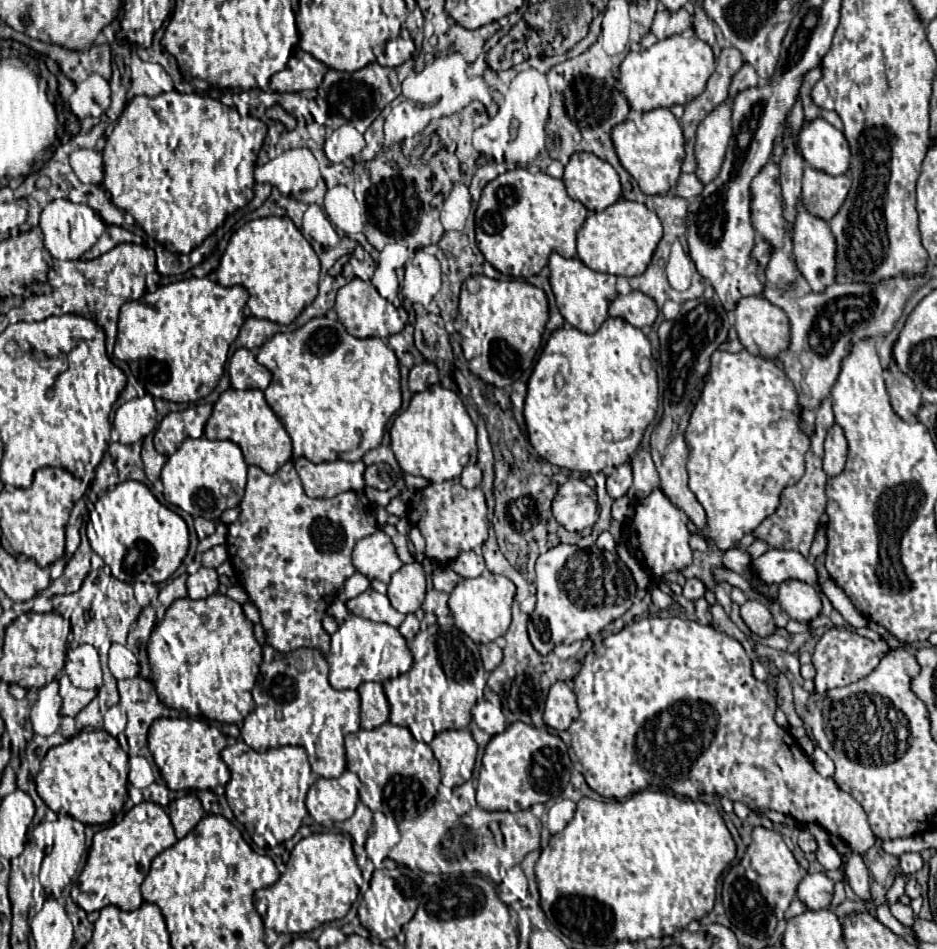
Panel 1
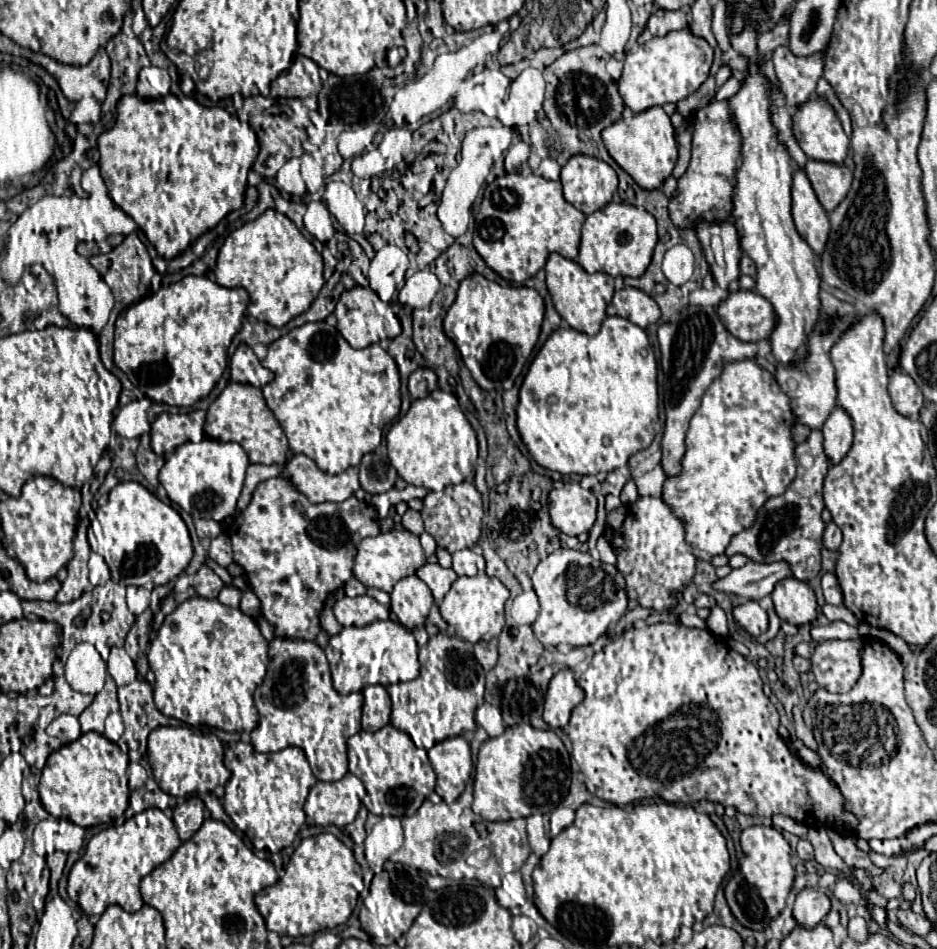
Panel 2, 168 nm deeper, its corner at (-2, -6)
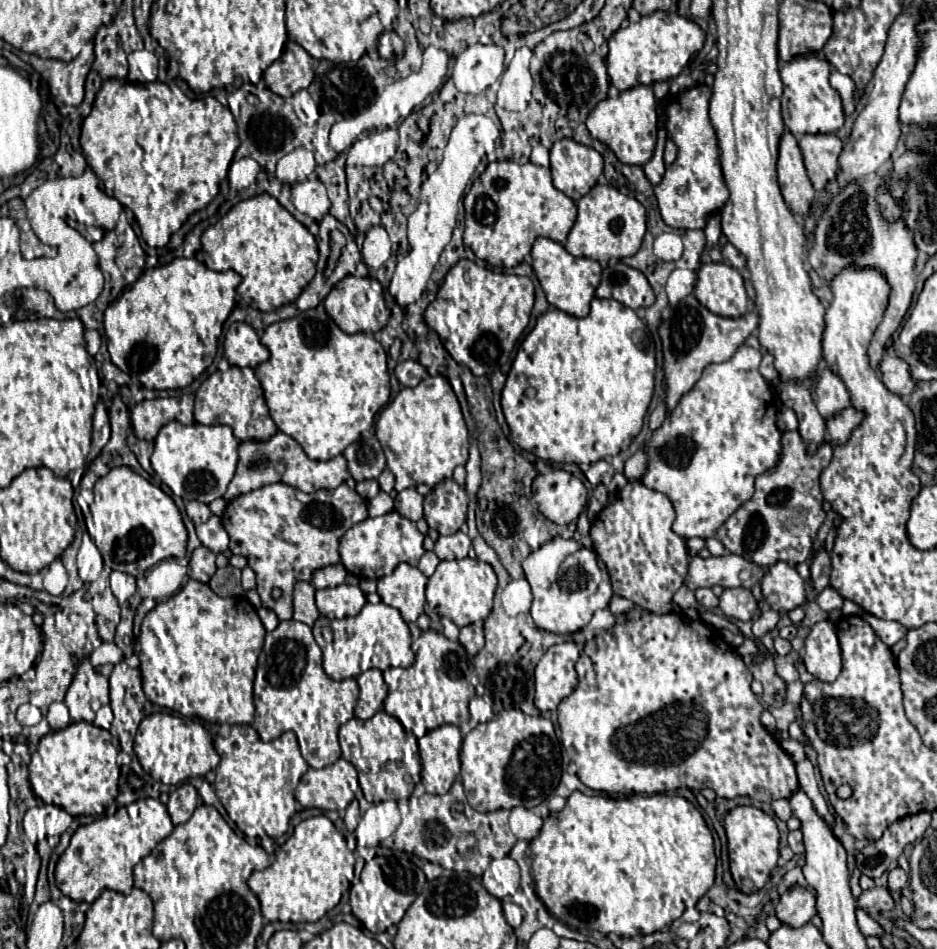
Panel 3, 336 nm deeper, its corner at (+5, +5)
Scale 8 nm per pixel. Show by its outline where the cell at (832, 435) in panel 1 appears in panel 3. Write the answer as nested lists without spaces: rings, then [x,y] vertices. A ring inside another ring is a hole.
[[[824,368],[818,374],[818,382],[816,382],[814,392],[818,396],[816,408],[824,418],[830,418],[832,414],[844,410],[850,404],[850,392],[848,392],[846,384],[830,368]]]

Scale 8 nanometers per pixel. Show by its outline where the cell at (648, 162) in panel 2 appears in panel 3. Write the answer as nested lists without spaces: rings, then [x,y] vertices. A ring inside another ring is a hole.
[[[638,84],[618,94],[618,98],[606,98],[594,106],[594,110],[586,118],[588,132],[592,138],[604,142],[620,162],[624,164],[646,164],[656,148],[656,132],[658,132],[658,112],[656,98],[650,86]]]

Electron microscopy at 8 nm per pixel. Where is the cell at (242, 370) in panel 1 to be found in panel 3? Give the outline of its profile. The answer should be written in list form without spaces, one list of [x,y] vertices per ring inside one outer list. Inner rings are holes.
[[[246,322],[230,324],[224,338],[224,356],[234,366],[256,368],[260,362],[266,362],[270,352],[260,342],[256,330]]]

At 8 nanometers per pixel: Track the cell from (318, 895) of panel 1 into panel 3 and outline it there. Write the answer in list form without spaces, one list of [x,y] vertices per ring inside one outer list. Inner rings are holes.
[[[314,816],[302,820],[296,828],[294,834],[276,850],[276,860],[272,866],[252,872],[248,878],[250,890],[258,896],[262,904],[262,914],[270,922],[316,922],[320,920],[326,912],[330,912],[342,898],[342,892],[348,890],[350,882],[354,878],[355,855],[349,850],[344,836],[334,828],[334,824],[324,816]]]

